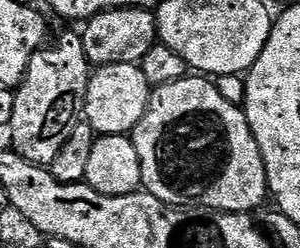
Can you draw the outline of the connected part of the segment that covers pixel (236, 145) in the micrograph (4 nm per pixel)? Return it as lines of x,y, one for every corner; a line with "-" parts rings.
188,76
173,84
154,87
145,116
141,116
129,137
137,148
137,156
141,156
142,189
157,196
157,200
167,206
192,206
219,210
223,214
250,214
258,211
263,201
268,201
265,160
261,148
257,148
246,113
229,104
229,100
217,92
214,81
206,77

